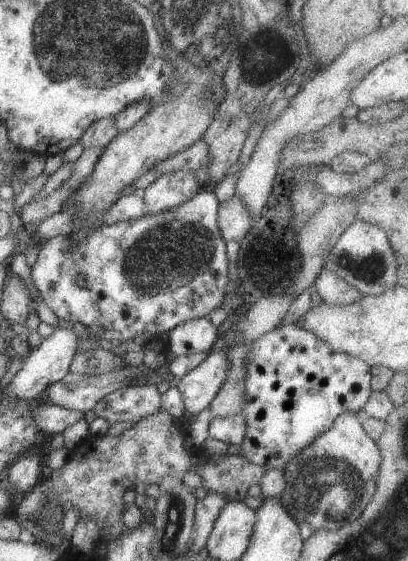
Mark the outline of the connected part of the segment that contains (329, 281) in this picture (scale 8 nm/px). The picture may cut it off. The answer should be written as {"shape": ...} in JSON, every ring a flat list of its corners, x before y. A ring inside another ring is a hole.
{"shape":[[327,267,321,269,315,280,315,288,322,300,330,305,350,305,363,296,355,287,339,278]]}

